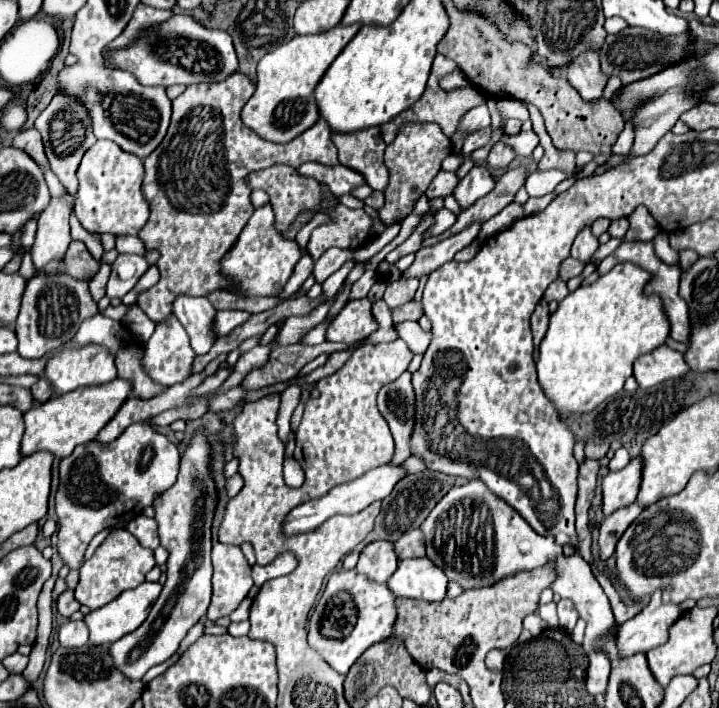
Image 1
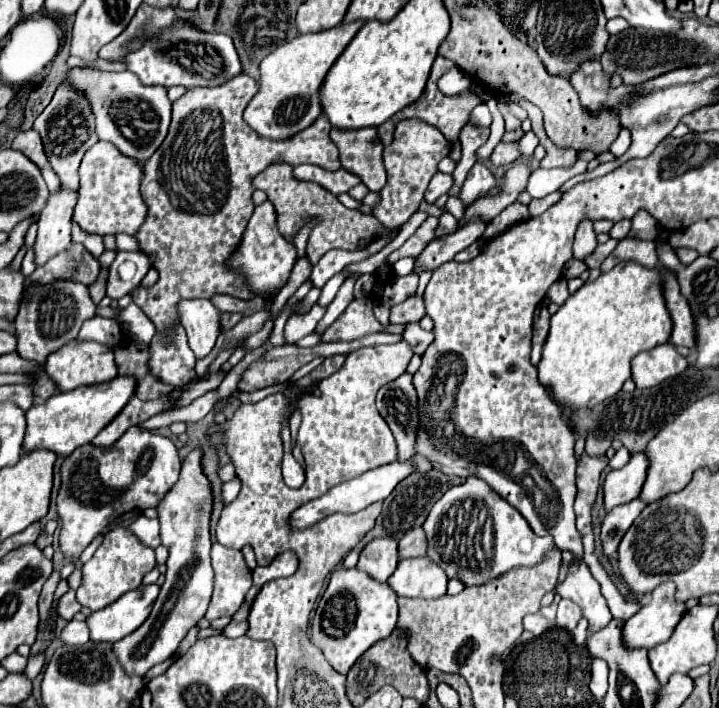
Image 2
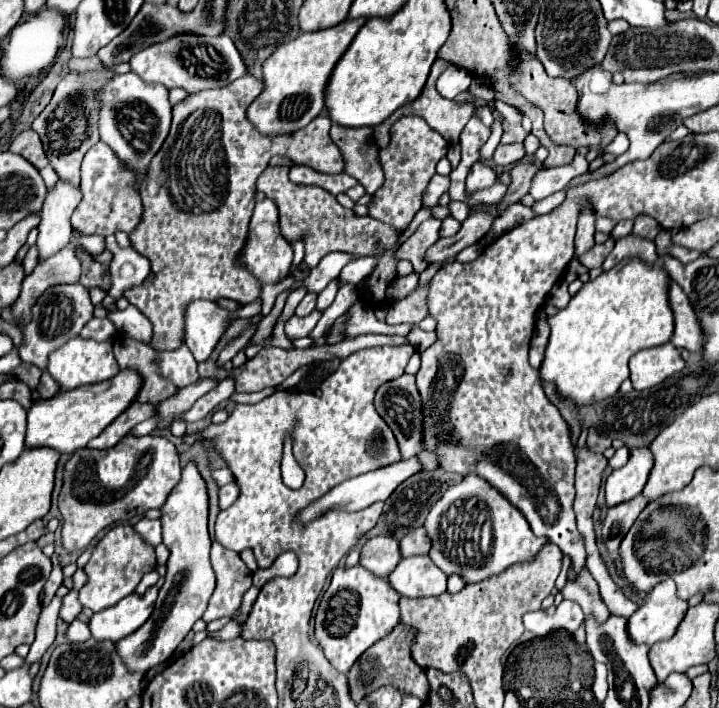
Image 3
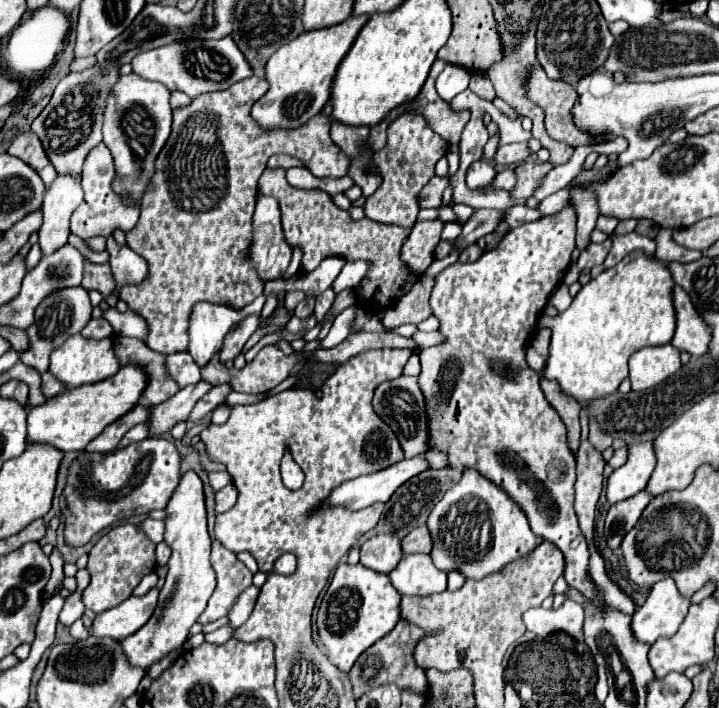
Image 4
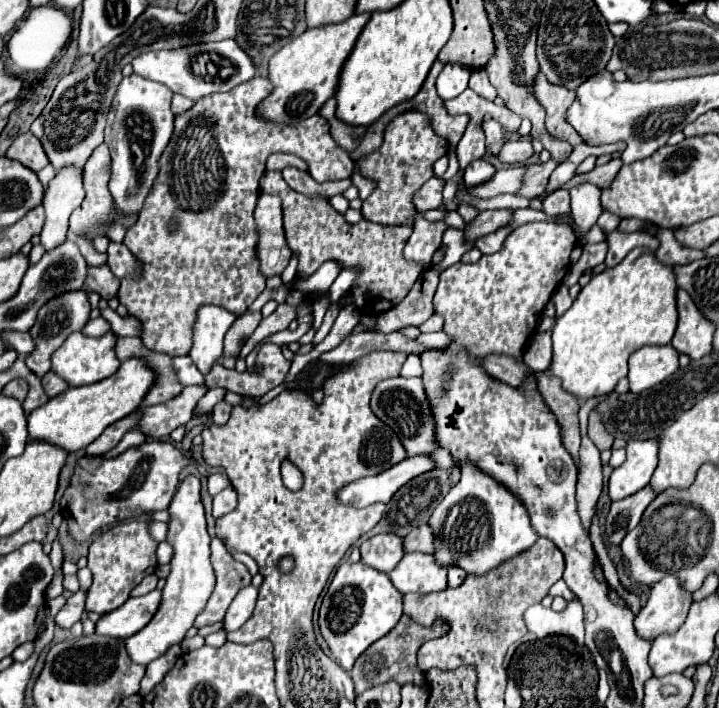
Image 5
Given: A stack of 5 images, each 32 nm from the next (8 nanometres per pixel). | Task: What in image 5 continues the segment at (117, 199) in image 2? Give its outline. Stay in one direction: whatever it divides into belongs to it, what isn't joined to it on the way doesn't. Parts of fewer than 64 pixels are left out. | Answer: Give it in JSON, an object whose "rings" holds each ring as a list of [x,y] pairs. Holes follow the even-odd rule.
{"rings":[[[100,144],[92,156],[88,158],[88,162],[84,164],[84,190],[86,190],[86,198],[84,202],[72,212],[70,216],[70,230],[82,238],[96,238],[96,236],[104,236],[104,232],[108,230],[110,224],[124,224],[124,228],[134,226],[134,222],[138,220],[138,214],[122,214],[120,210],[116,210],[114,206],[114,198],[108,190],[108,182],[112,176],[112,160],[110,160],[110,152],[104,144]]]}

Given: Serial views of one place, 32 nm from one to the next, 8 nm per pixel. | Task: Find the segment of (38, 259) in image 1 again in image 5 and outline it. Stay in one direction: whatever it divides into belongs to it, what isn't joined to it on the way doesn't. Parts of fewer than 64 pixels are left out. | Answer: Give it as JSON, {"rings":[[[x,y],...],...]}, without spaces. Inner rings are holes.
{"rings":[[[82,170],[80,172],[58,172],[44,192],[46,222],[40,232],[40,244],[46,252],[66,242],[68,218],[84,200]]]}

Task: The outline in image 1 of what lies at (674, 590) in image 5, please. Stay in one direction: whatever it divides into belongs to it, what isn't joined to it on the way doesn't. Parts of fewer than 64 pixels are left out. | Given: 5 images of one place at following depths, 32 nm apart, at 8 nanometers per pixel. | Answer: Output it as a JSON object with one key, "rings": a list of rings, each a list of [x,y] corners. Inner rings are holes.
{"rings":[[[654,592],[650,604],[640,614],[618,626],[618,656],[630,658],[664,644],[668,640],[668,626],[676,620],[676,616],[680,616],[680,608],[664,604],[660,592]]]}

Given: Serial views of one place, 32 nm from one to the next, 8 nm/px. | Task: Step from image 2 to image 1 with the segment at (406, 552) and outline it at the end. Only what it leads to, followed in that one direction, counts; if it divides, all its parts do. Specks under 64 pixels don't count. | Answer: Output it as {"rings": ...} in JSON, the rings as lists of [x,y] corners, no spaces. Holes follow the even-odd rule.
{"rings":[[[410,528],[394,542],[394,548],[396,548],[398,560],[422,558],[422,556],[426,556],[424,554],[424,534],[420,530]]]}

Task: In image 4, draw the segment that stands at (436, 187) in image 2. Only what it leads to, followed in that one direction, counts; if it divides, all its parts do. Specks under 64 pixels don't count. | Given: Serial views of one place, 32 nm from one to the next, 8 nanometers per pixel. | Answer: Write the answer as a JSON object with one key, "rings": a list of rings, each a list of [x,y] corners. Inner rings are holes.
{"rings":[[[434,176],[420,192],[420,208],[438,208],[442,192],[448,188],[450,180],[446,176]]]}

